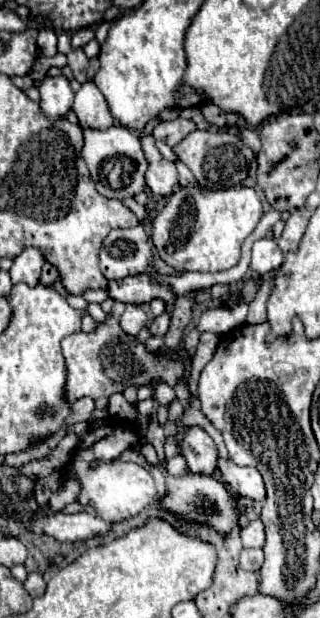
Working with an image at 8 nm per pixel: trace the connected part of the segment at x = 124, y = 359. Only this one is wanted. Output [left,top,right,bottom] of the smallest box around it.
[61,302,185,402]

